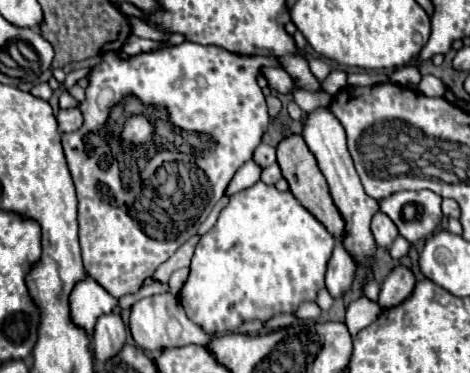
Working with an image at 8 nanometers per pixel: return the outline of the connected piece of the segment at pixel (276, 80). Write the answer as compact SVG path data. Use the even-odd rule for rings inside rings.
M263 66L261 68L261 74L267 78L269 82L269 88L281 92L281 94L287 94L293 90L295 82L291 80L291 76L283 70L283 68L273 68L273 66Z

